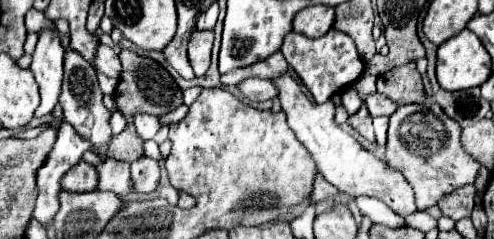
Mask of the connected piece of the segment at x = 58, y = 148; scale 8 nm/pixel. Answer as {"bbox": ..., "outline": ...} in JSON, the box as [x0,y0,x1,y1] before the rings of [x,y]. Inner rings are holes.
{"bbox":[33,122,91,222],"outline":[[[61,122],[59,132],[57,132],[57,142],[37,174],[39,198],[37,198],[33,216],[39,222],[53,220],[53,216],[57,214],[57,208],[59,208],[57,196],[61,192],[61,180],[83,158],[83,154],[89,148],[91,148],[89,140],[85,140],[83,136],[77,136],[77,132],[75,132],[75,128],[71,128],[71,124]]]}

